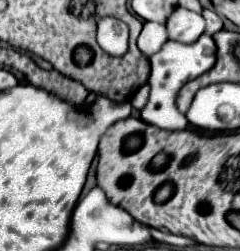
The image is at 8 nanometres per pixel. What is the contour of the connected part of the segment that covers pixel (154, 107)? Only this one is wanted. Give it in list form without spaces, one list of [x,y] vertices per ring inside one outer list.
[[[203,33],[201,39],[191,43],[191,45],[167,41],[163,45],[163,49],[159,53],[155,53],[149,61],[151,61],[151,75],[149,75],[151,97],[149,97],[147,109],[141,111],[141,119],[149,125],[169,129],[169,131],[185,129],[189,123],[187,123],[185,115],[179,109],[175,109],[175,95],[187,81],[203,75],[205,71],[209,71],[213,67],[213,63],[215,63],[215,43],[213,43],[213,39]]]

